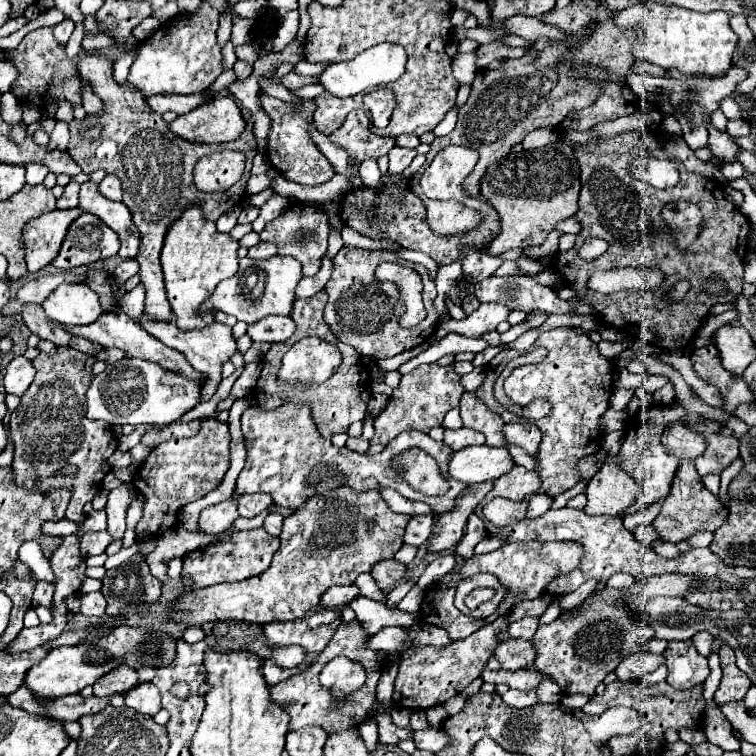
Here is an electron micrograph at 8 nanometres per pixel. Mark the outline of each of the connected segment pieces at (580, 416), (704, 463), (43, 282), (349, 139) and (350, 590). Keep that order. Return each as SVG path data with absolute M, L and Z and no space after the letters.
M569 326L541 332L535 346L545 346L549 350L545 364L515 368L503 388L513 404L527 406L537 398L545 398L551 404L551 412L535 422L542 434L537 472L541 476L539 492L557 496L579 482L577 460L597 452L601 446L601 432L597 424L609 408L609 390L613 388L615 366L599 354L597 344L591 342L587 334L577 334Z
M707 420L707 428L703 430L707 438L707 450L695 460L701 478L707 474L721 474L721 470L739 456L739 442L733 436L719 436L719 428L721 424Z
M59 274L59 276L43 276L43 278L35 278L35 280L29 280L25 282L19 290L17 290L17 300L21 304L27 304L27 302L37 302L41 304L59 284L63 282L85 282L85 274L79 274L79 276L73 276L73 274Z
M361 108L351 110L343 126L337 128L329 138L333 144L341 146L349 154L349 158L357 162L365 162L369 158L379 160L395 146L393 138L383 138L371 132L370 118Z
M353 584L351 586L331 586L327 592L323 592L317 608L335 608L335 606L349 604L357 594L359 590Z

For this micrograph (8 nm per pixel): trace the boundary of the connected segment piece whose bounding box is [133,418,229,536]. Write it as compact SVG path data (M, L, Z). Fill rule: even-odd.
M203 418L201 428L191 438L171 438L151 450L145 464L135 474L135 488L145 496L143 518L135 526L135 532L147 532L161 536L175 524L179 510L205 496L223 482L229 470L229 426L217 418Z

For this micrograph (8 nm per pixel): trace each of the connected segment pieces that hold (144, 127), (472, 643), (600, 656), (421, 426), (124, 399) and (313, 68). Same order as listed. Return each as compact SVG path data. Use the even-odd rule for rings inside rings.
M89 54L79 62L79 72L81 72L81 78L85 78L91 84L93 92L99 98L103 98L105 108L101 117L87 115L81 123L75 120L69 123L70 139L67 152L83 168L85 174L99 170L95 166L105 166L107 174L115 174L121 180L123 204L131 210L133 222L141 232L141 246L135 260L139 262L139 278L141 278L141 284L145 286L145 314L157 322L169 322L171 306L167 304L163 272L159 264L159 254L169 226L189 206L199 206L203 216L213 222L233 206L239 206L243 200L243 194L246 193L246 184L251 176L251 160L257 154L257 150L241 139L220 145L207 145L193 144L179 138L169 130L167 122L159 114L149 110L149 106L145 104L145 96L139 96L139 92L135 92L131 84L123 84L123 86L115 84L111 62L107 58ZM95 125L102 127L101 136L97 140L85 140L81 132ZM221 150L245 152L243 176L227 192L217 192L217 194L201 192L201 198L197 198L197 188L193 186L193 168L201 156L221 152Z
M501 616L495 622L479 628L479 632L463 640L453 640L447 646L439 646L439 648L419 646L417 650L405 650L395 680L395 692L393 692L395 706L405 706L411 710L427 710L431 706L439 706L447 702L451 696L457 696L471 680L479 678L481 672L485 670L495 642L499 642L495 638L497 632L507 630L505 618L507 616Z
M663 574L635 582L627 590L605 588L591 594L587 602L579 608L579 612L559 618L551 624L541 624L537 628L531 640L535 646L535 668L539 668L541 672L549 672L565 694L585 694L589 698L595 696L595 688L605 678L605 674L615 670L625 656L647 650L645 642L653 638L647 624L643 624L641 620L631 620L631 616L627 616L627 610L623 608L623 598L631 594L647 600L655 596L683 596L689 586L697 586L697 582L685 576Z
M437 364L417 366L413 372L401 378L399 388L393 390L387 408L375 418L375 436L371 438L371 444L387 444L405 430L429 432L431 428L441 426L445 414L451 408L459 406L463 392L465 390L459 384L459 374L453 370L453 366L445 366L445 368Z
M121 358L115 364L109 364L101 374L97 374L87 390L87 418L91 420L105 420L107 424L169 424L177 418L181 418L187 410L191 410L195 404L199 404L199 380L187 380L175 372L167 372L159 368L153 362L141 360L141 358Z
M301 60L293 66L293 72L297 72L299 76L315 76L317 72L323 72L323 66L327 64L311 64L307 60Z

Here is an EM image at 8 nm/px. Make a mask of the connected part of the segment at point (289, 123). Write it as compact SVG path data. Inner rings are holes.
M261 94L261 102L263 102L263 110L271 118L271 130L267 140L267 158L271 166L275 166L287 180L307 184L307 186L315 186L329 180L335 174L335 170L327 162L327 158L317 150L315 142L307 134L307 122L311 121L316 108L315 100L304 98L302 105L293 106L273 96Z

